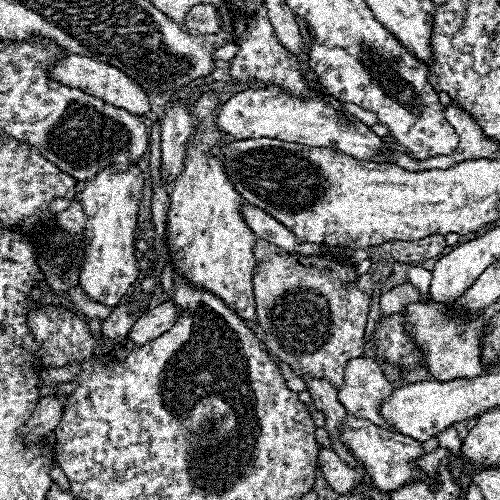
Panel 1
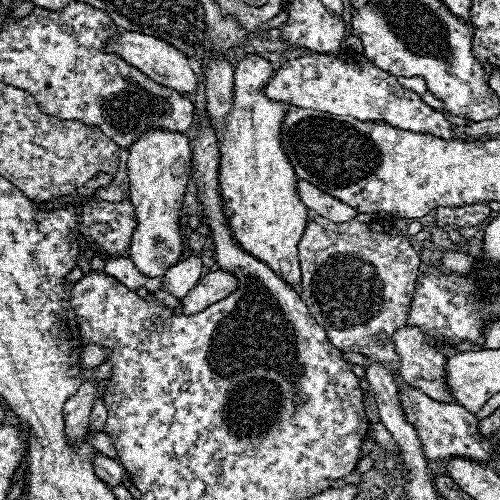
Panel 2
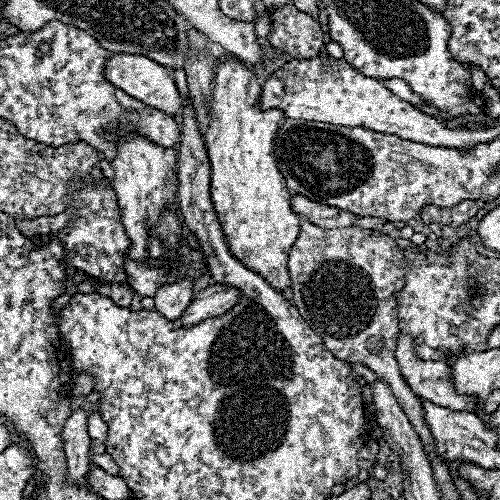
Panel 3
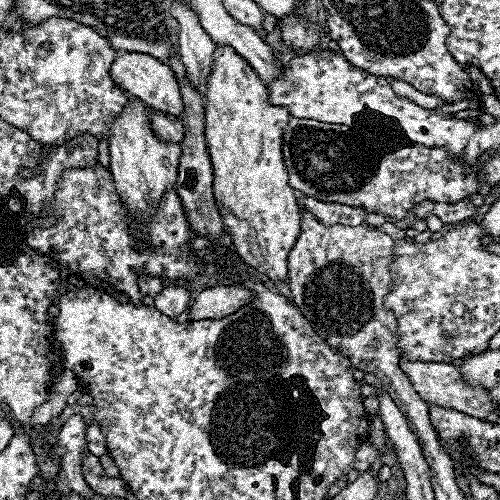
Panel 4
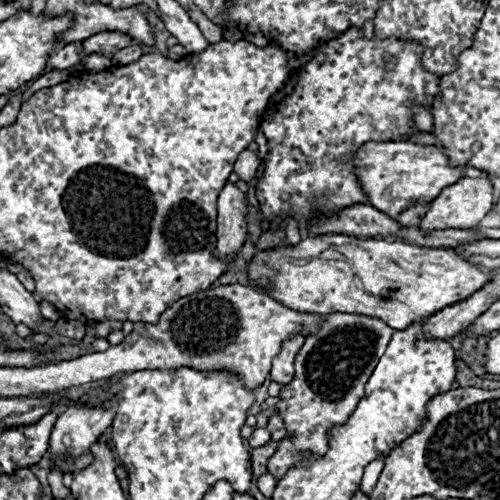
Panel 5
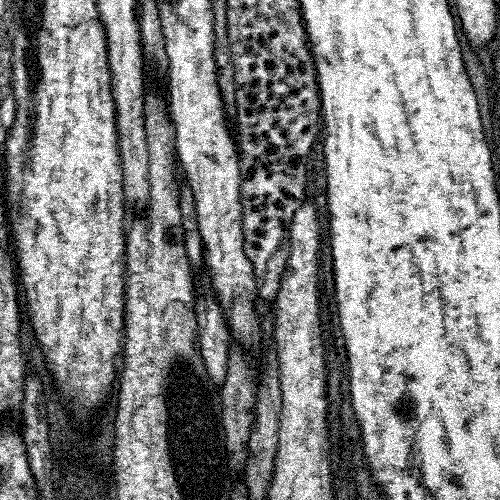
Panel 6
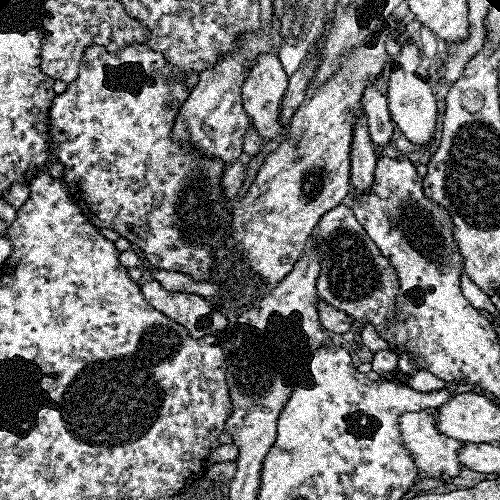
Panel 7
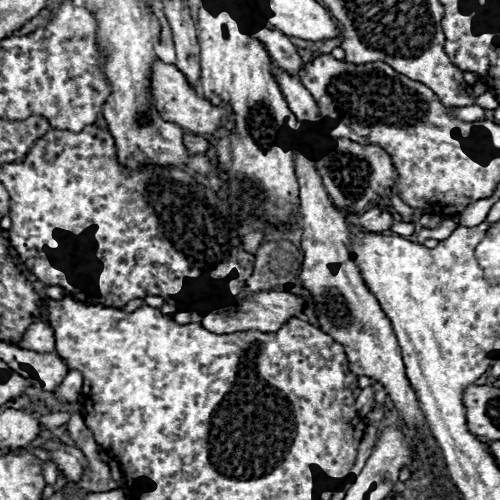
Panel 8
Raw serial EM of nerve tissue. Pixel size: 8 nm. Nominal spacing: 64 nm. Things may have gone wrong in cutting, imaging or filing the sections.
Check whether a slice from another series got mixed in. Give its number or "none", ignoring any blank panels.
6

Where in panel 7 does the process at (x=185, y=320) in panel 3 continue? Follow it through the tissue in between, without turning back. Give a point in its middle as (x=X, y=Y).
(x=189, y=311)

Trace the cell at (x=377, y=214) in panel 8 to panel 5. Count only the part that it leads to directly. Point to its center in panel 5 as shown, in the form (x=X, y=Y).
(x=282, y=367)

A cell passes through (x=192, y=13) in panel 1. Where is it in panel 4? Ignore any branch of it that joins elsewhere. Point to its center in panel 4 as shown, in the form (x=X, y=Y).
(x=243, y=9)

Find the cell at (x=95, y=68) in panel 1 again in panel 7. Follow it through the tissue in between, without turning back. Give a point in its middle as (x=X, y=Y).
(x=261, y=93)

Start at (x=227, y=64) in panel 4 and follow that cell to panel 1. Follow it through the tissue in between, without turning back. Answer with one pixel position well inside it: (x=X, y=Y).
(x=210, y=245)

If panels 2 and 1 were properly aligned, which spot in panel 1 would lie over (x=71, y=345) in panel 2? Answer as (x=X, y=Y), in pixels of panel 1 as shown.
(x=24, y=371)

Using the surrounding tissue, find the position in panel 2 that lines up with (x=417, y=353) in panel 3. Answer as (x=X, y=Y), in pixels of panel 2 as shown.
(x=420, y=349)

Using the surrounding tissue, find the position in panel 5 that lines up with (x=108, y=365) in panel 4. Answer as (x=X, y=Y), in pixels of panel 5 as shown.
(x=200, y=87)

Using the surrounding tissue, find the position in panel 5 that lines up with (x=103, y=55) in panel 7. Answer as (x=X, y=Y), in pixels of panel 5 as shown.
(x=418, y=50)

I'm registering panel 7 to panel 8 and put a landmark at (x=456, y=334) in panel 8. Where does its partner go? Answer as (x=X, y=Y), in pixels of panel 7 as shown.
(x=329, y=462)

